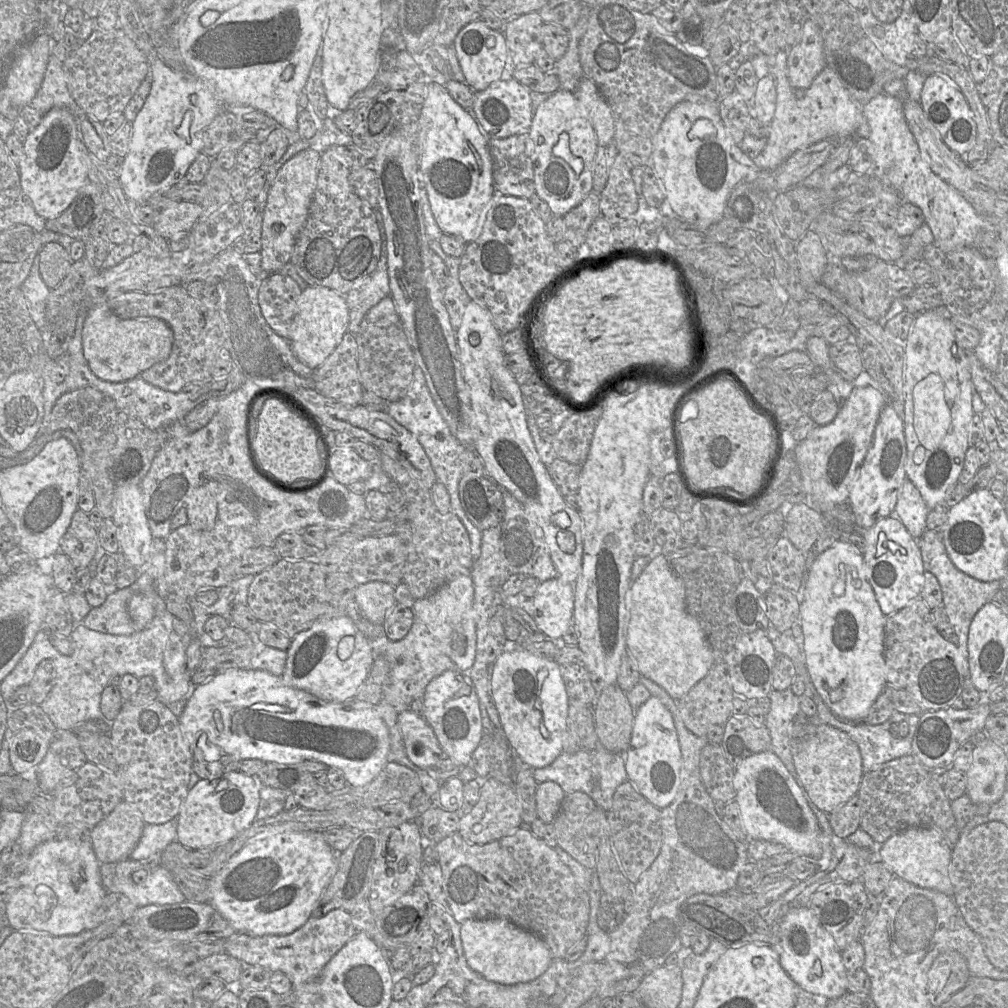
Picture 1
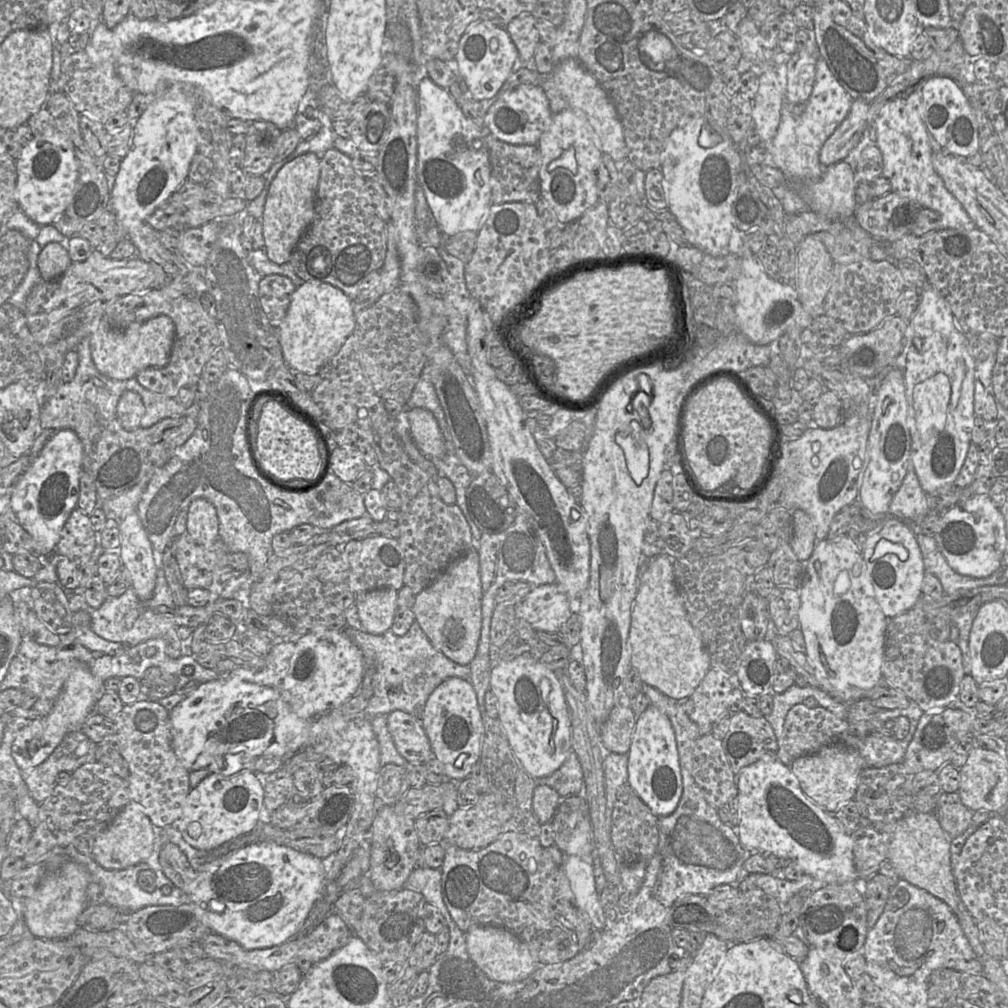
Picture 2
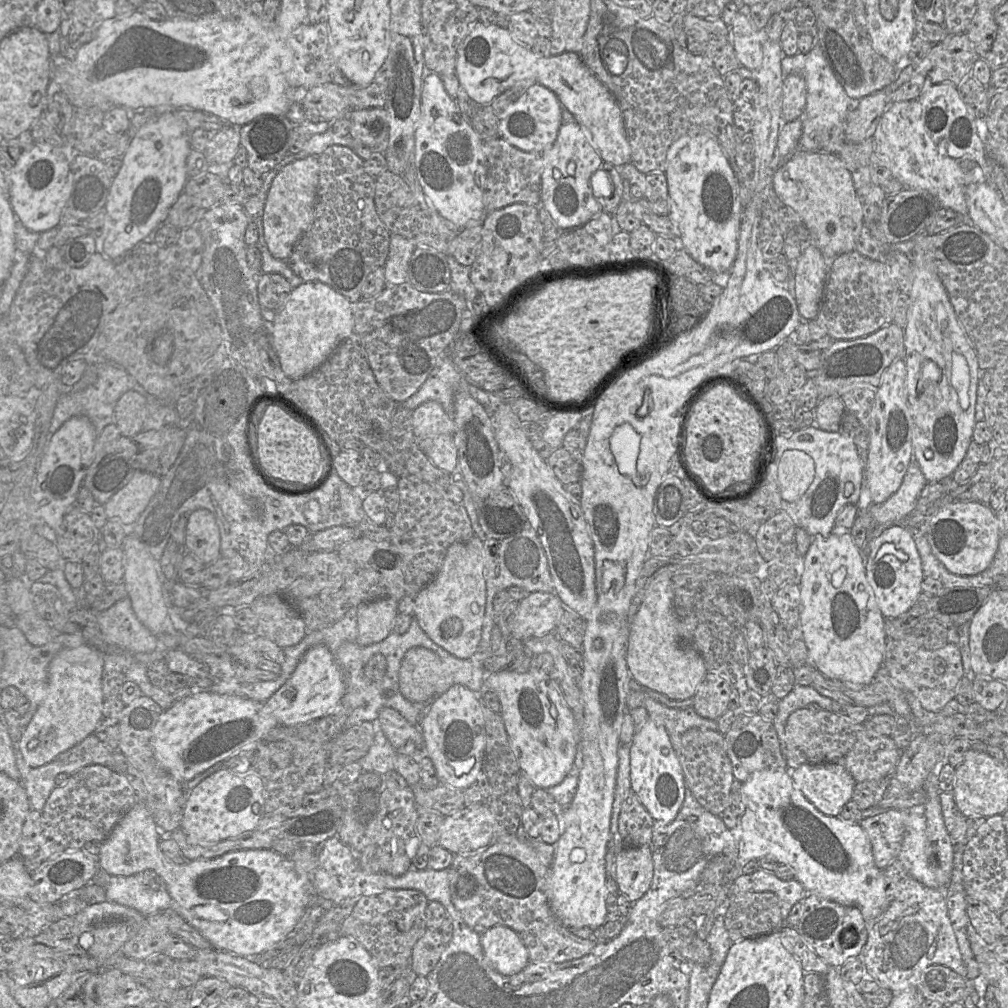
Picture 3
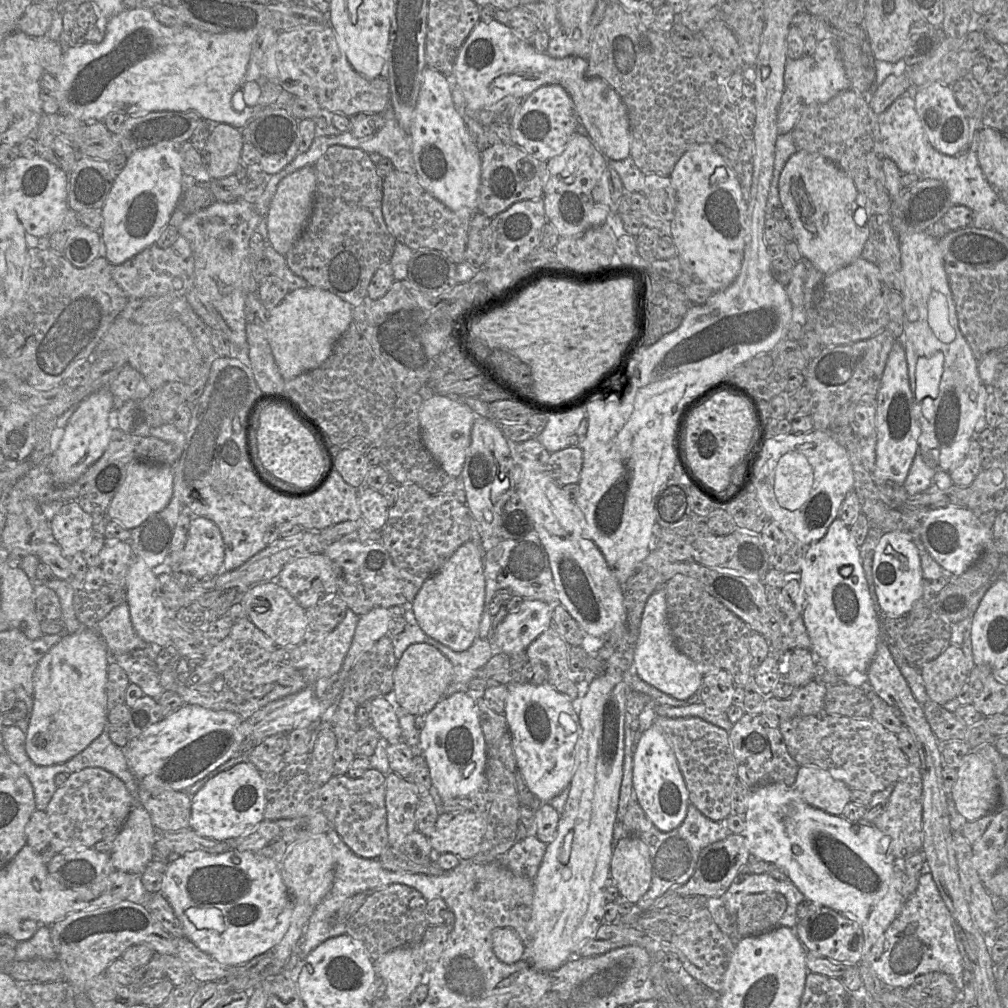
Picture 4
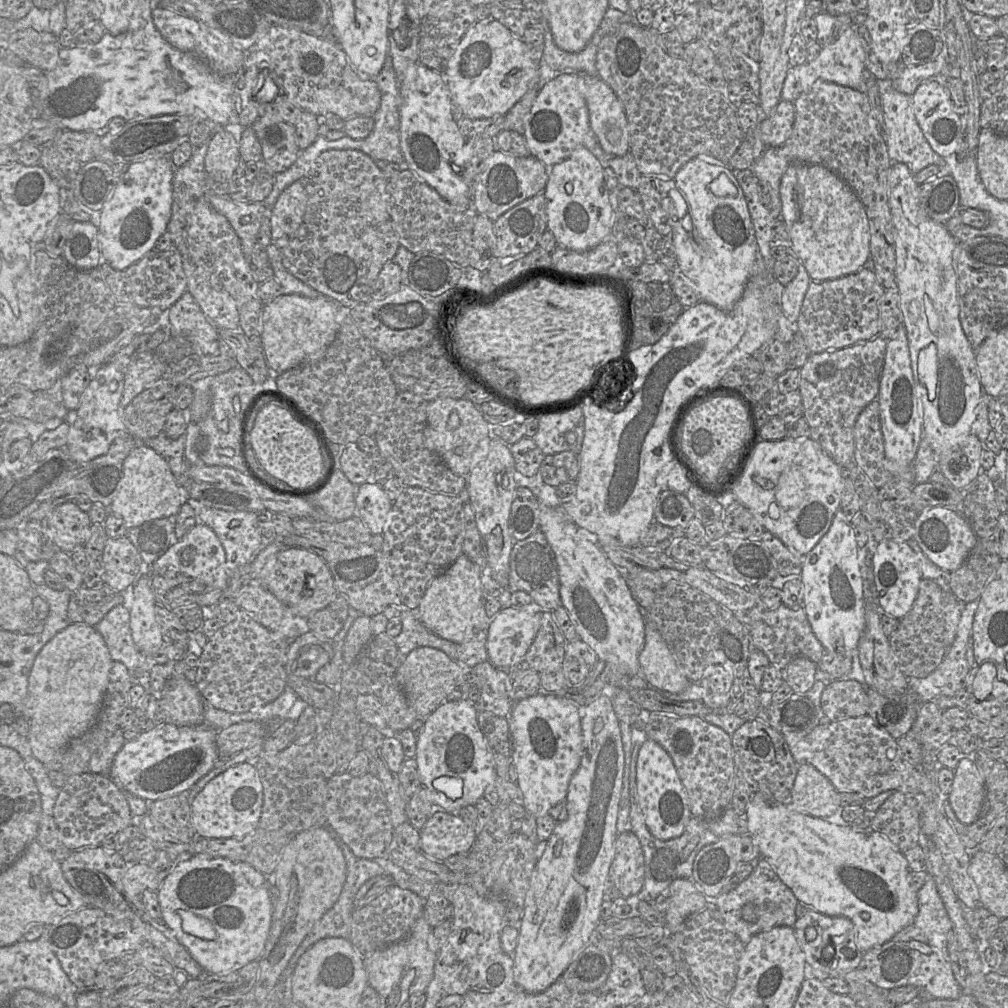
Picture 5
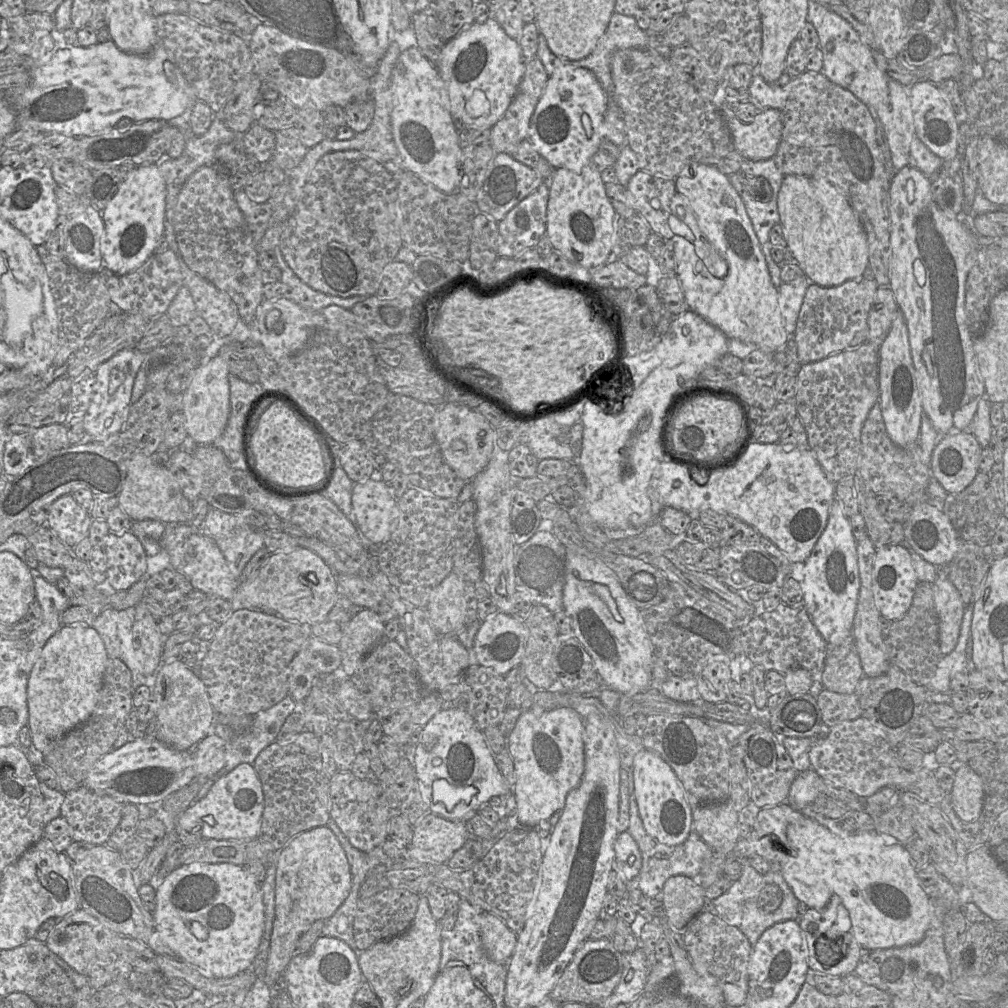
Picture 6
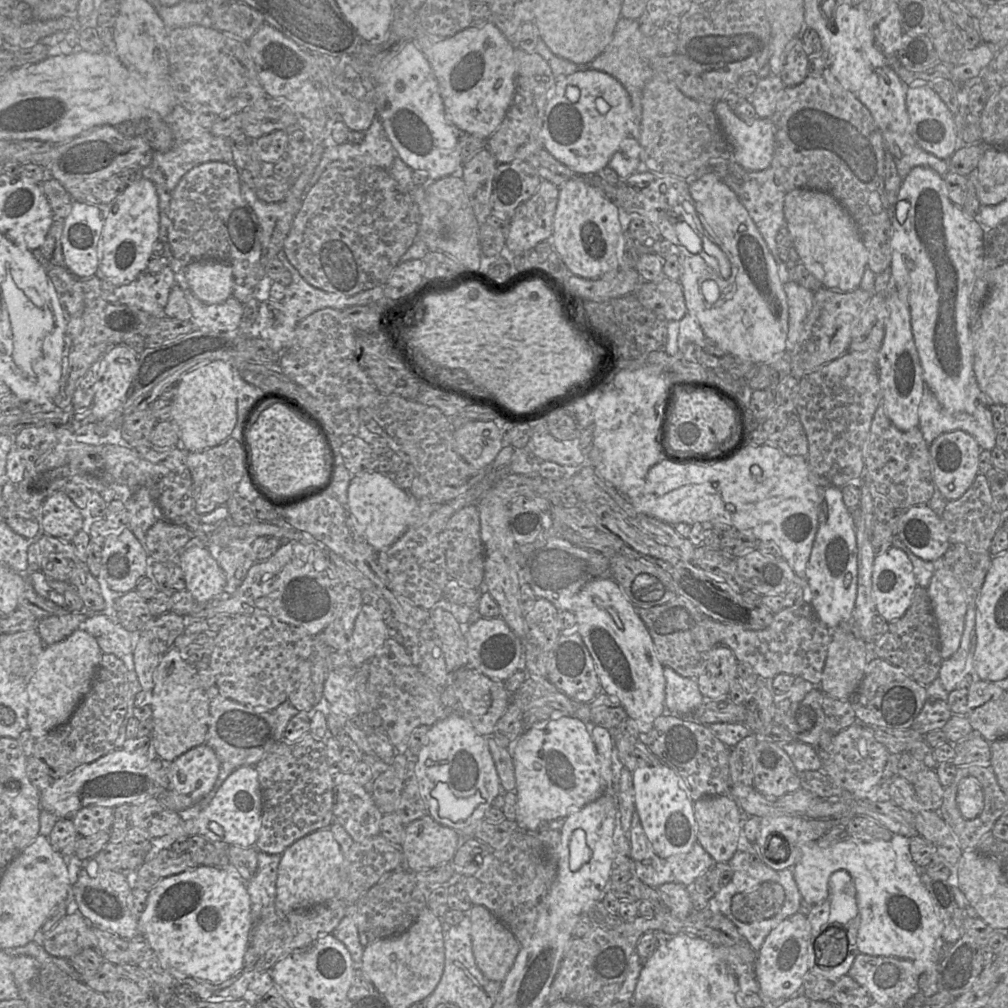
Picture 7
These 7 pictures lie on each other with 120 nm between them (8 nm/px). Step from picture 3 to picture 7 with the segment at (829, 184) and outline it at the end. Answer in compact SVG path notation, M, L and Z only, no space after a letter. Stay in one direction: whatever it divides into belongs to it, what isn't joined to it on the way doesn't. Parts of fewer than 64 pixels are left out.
M797 188L785 195L785 226L787 227L800 263L831 290L850 292L860 286L868 267L868 251L860 231L847 210L828 192Z

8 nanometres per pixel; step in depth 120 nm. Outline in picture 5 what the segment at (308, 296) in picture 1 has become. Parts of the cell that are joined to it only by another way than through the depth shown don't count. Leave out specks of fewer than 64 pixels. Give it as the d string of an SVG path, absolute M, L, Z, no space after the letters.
M284 294L264 305L262 349L273 375L280 375L304 363L320 360L334 341L344 319L350 315L350 308L325 296L307 298L298 294Z

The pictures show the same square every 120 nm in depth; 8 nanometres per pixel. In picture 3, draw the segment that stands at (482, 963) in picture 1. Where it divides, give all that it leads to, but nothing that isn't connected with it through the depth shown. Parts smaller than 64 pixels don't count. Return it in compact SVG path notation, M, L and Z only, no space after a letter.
M494 926L481 933L481 946L491 966L509 976L529 963L528 952L518 934L505 926Z

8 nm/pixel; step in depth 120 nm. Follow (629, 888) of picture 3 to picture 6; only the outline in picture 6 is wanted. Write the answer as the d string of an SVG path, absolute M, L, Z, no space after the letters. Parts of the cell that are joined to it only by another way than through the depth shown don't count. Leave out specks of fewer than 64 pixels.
M628 831L618 834L614 842L614 868L616 868L628 883L635 883L641 867L641 851Z

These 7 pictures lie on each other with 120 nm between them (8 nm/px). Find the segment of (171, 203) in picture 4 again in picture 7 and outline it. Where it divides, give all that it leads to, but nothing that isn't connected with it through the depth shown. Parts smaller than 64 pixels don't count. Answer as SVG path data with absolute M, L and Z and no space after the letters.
M143 177L128 185L112 201L104 220L99 244L98 276L116 286L133 281L153 258L152 250L159 240L159 219L159 199L154 183Z

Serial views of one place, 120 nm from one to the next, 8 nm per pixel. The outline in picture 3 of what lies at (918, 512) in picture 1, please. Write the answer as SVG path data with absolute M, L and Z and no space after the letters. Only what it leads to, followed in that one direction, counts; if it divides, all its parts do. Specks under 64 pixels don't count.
M912 460L900 488L885 502L871 504L869 512L881 526L901 523L915 508L928 483L918 464Z

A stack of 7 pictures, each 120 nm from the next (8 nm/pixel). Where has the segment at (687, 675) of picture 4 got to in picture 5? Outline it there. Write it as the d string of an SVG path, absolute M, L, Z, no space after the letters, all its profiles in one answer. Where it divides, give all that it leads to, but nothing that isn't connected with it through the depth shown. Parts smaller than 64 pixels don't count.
M646 621L645 642L639 654L639 664L644 679L653 687L680 693L690 682L652 622Z

